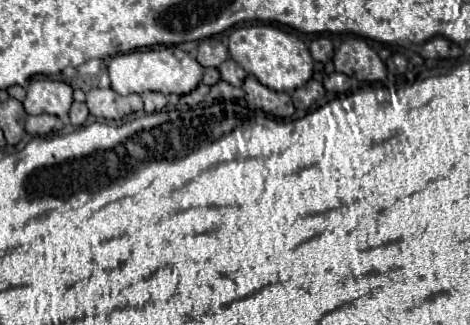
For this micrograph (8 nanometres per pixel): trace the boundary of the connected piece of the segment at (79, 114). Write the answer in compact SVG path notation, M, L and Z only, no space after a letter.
M74 103L70 109L70 123L72 125L82 125L88 119L88 107L86 103Z

